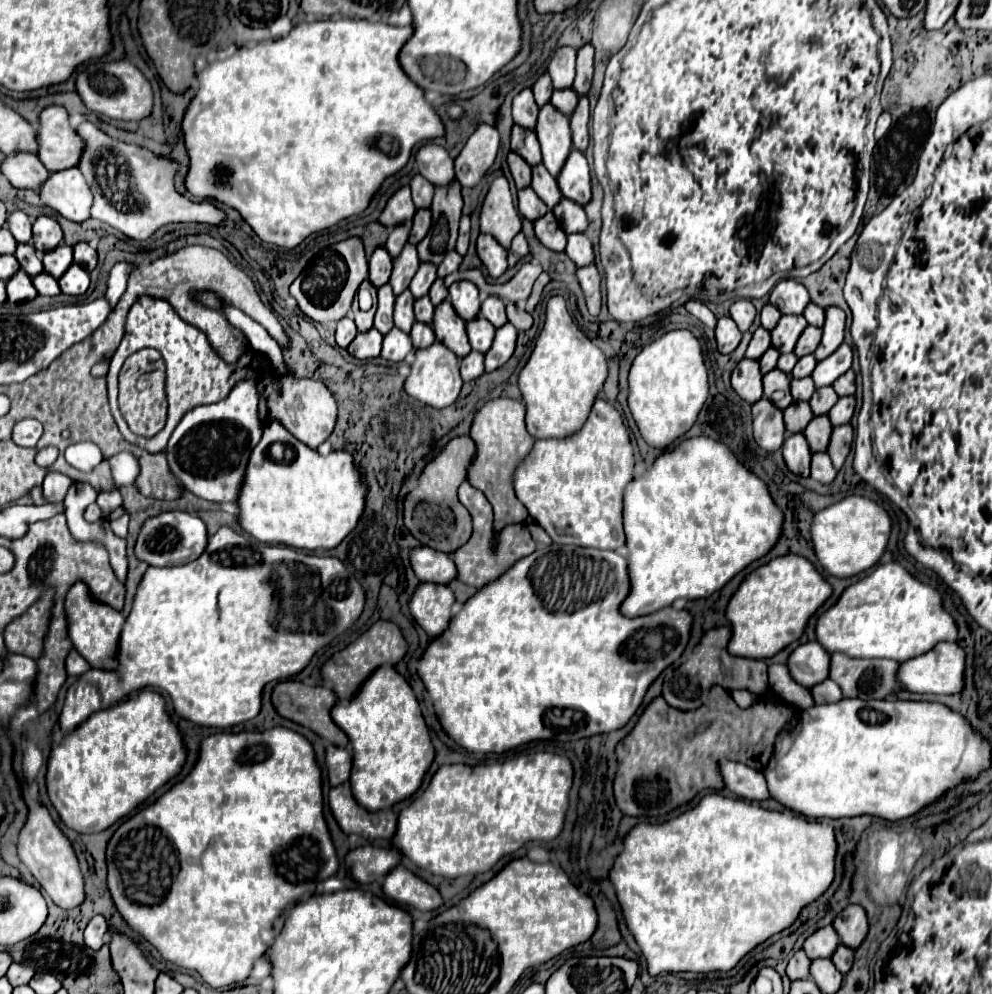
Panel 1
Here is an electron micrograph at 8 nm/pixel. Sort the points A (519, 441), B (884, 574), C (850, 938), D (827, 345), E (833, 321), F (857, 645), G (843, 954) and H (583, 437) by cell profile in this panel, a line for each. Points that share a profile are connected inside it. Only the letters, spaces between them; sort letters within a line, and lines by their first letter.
A
B F
C
D E
G
H

